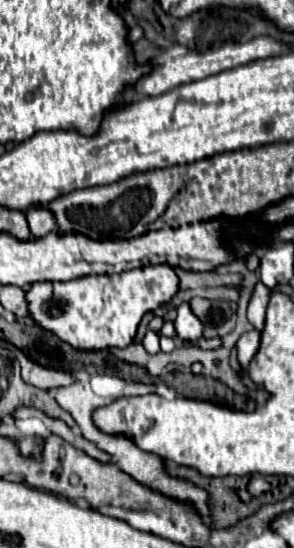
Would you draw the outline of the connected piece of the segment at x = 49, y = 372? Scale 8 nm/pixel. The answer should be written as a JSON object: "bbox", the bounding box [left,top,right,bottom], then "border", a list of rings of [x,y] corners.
{"bbox":[19,357,75,389],"border":[[[19,357],[19,361],[21,361],[23,381],[27,381],[39,389],[53,389],[59,385],[71,385],[75,379],[73,373],[69,373],[69,371],[61,371],[61,369],[55,371],[55,369],[41,367],[39,363],[35,363],[29,357]]]}

